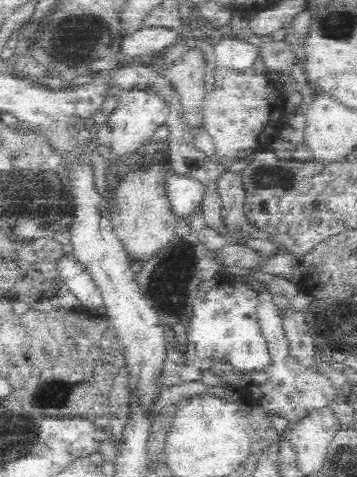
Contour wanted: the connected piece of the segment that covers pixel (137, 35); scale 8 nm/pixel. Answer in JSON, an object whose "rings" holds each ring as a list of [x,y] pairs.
{"rings":[[[144,25],[140,30],[123,35],[116,55],[120,61],[125,61],[152,52],[164,52],[169,46],[180,43],[178,36],[179,31]]]}

